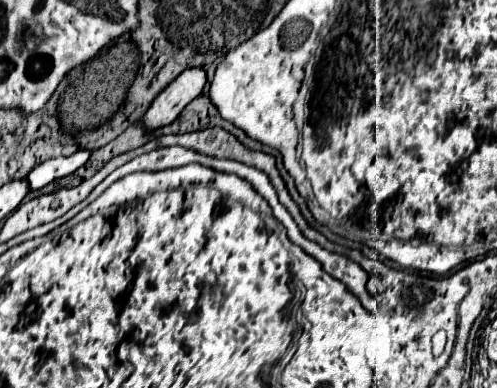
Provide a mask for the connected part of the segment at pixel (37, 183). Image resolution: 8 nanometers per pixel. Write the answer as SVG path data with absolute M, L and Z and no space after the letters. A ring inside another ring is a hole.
M78 149L76 153L72 153L68 157L48 159L44 163L36 165L26 177L28 183L30 183L30 189L40 189L54 179L60 179L60 177L66 177L66 175L74 173L78 167L82 167L90 159L90 155L92 155L90 149Z

